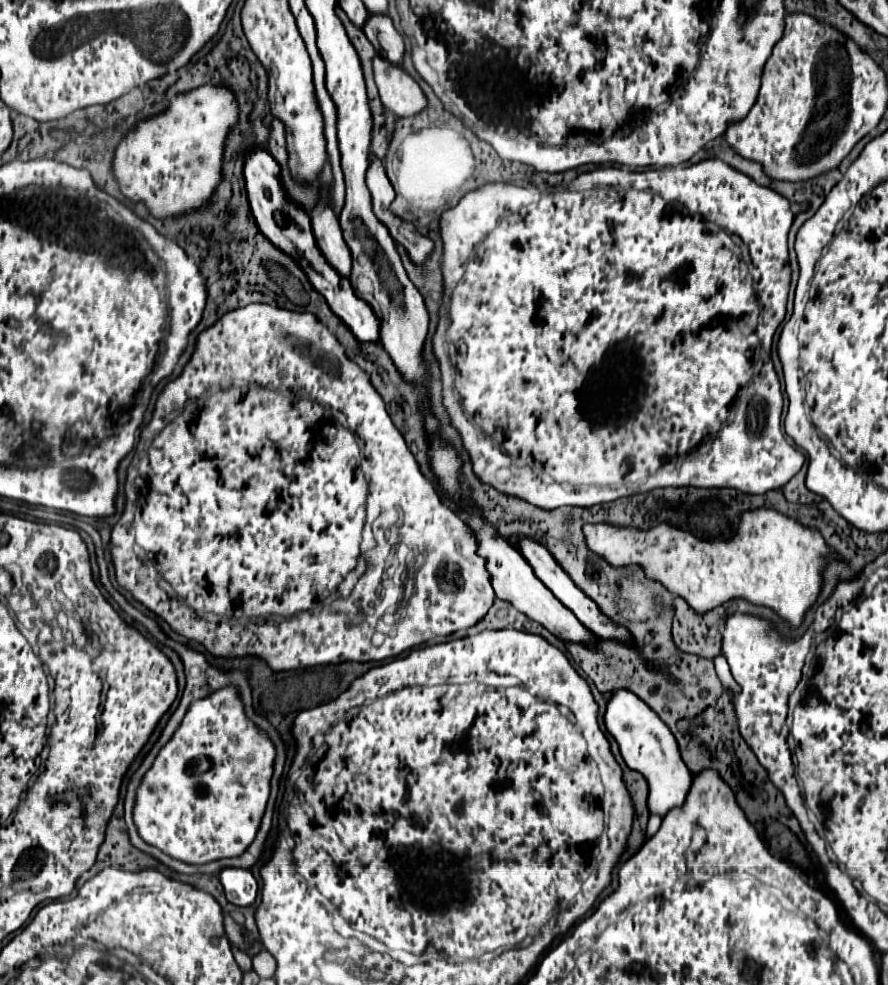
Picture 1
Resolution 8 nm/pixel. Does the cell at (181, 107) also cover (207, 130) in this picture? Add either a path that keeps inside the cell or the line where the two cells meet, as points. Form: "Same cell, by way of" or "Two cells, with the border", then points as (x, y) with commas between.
Same cell, by way of (193, 120)

